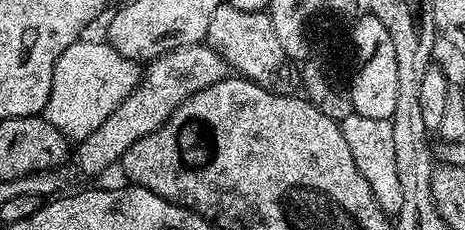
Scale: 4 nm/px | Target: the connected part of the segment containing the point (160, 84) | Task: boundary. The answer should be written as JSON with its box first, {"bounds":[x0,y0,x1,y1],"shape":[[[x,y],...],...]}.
{"bounds":[74,42,229,175],"shape":[[[207,42],[179,47],[151,60],[143,72],[140,83],[124,98],[122,105],[118,105],[118,109],[114,109],[114,113],[110,113],[110,117],[106,121],[102,121],[102,125],[98,125],[98,129],[94,129],[94,133],[90,133],[82,140],[77,146],[80,147],[77,151],[75,148],[74,159],[76,155],[77,169],[84,175],[100,175],[111,163],[119,164],[124,158],[126,149],[130,149],[130,145],[134,145],[142,137],[154,134],[172,116],[174,109],[178,109],[178,105],[182,105],[182,101],[186,101],[194,93],[206,89],[218,81],[229,78],[229,75],[228,64],[214,48],[208,46]]]}

